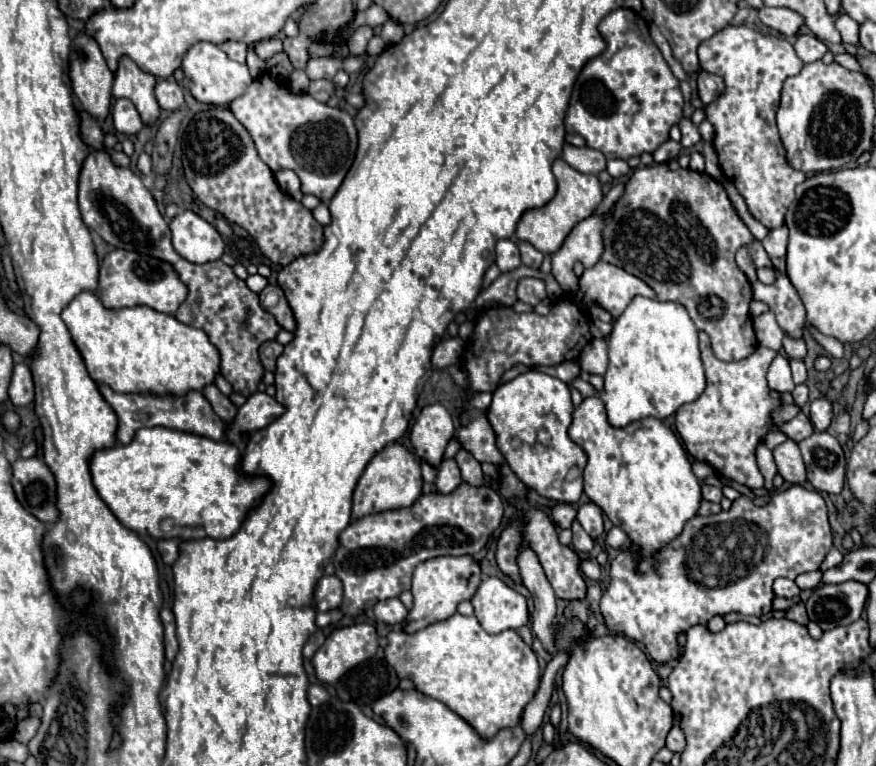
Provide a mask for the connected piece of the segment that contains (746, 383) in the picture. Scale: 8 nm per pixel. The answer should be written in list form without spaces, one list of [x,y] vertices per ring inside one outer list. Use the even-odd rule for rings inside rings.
[[[700,331],[700,351],[702,363],[706,371],[706,389],[704,393],[678,409],[676,413],[676,429],[680,439],[686,445],[686,451],[716,469],[718,475],[734,479],[746,487],[760,489],[764,487],[764,477],[756,465],[756,445],[762,443],[766,431],[782,431],[792,441],[802,441],[814,433],[810,419],[800,411],[792,421],[782,427],[772,427],[770,413],[780,405],[780,395],[772,391],[766,383],[766,371],[772,359],[778,355],[768,347],[758,347],[750,357],[742,361],[720,361],[714,357],[710,347],[710,337]]]

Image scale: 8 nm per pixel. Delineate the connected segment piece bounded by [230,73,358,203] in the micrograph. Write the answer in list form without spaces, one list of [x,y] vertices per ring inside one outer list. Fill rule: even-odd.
[[[268,73],[258,77],[244,97],[232,101],[230,111],[246,127],[260,159],[272,171],[292,169],[302,181],[302,193],[314,195],[322,203],[334,197],[354,161],[358,145],[354,121],[346,111],[318,103],[308,93],[294,95],[286,85],[278,85]]]

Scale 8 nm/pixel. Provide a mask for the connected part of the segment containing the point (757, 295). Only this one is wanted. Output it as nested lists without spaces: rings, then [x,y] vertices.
[[[780,273],[776,283],[772,285],[762,285],[760,281],[752,283],[754,299],[766,303],[774,313],[776,321],[782,327],[782,331],[792,337],[792,339],[802,339],[804,329],[806,329],[806,311],[804,305],[790,283],[790,279]]]

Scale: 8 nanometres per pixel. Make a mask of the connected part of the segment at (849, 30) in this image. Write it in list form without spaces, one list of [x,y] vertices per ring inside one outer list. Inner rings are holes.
[[[842,13],[836,21],[836,29],[842,35],[842,43],[858,43],[858,23],[852,17],[846,17],[846,13]]]

